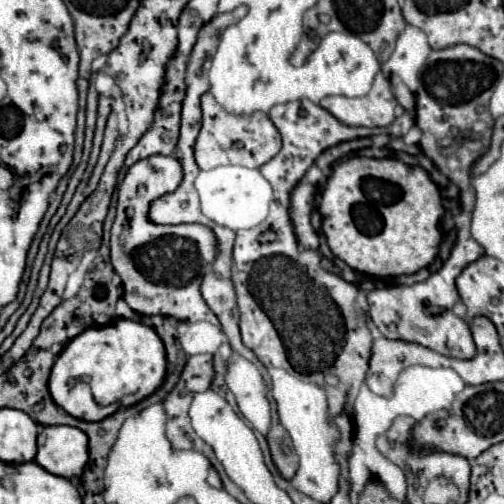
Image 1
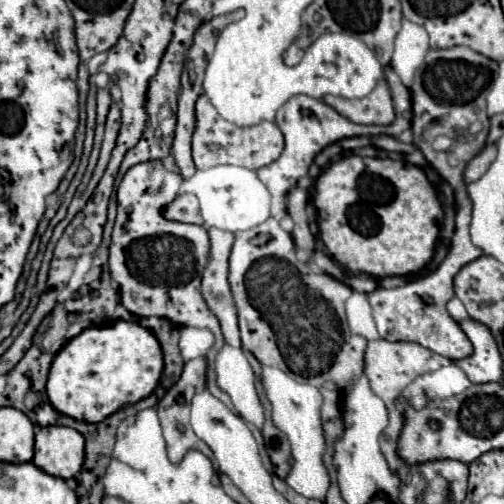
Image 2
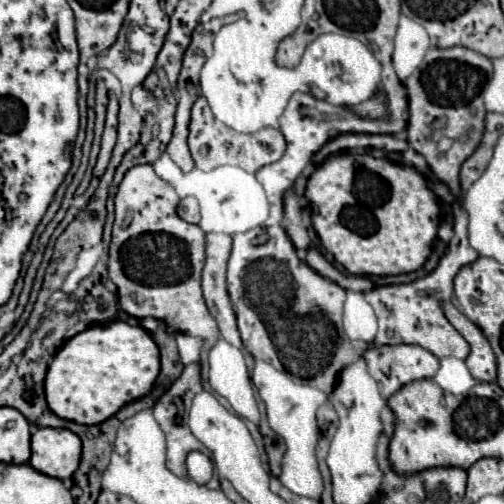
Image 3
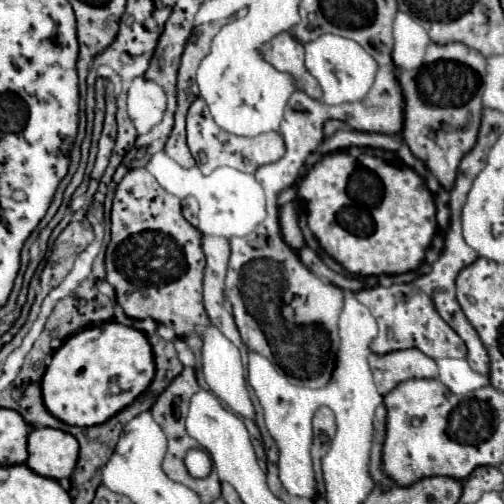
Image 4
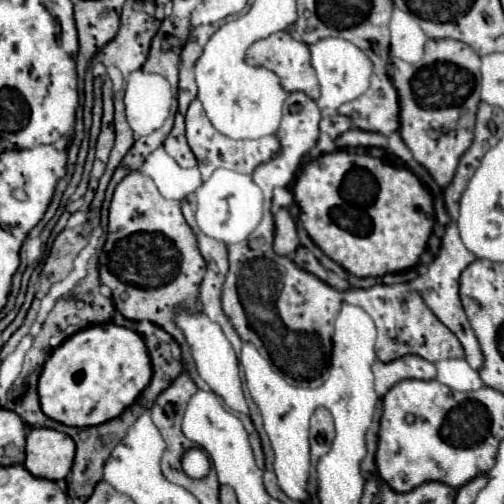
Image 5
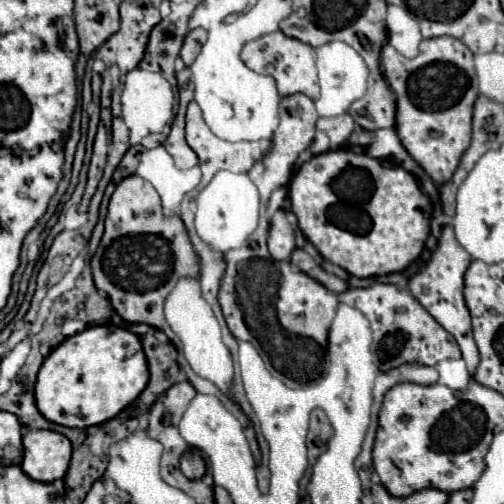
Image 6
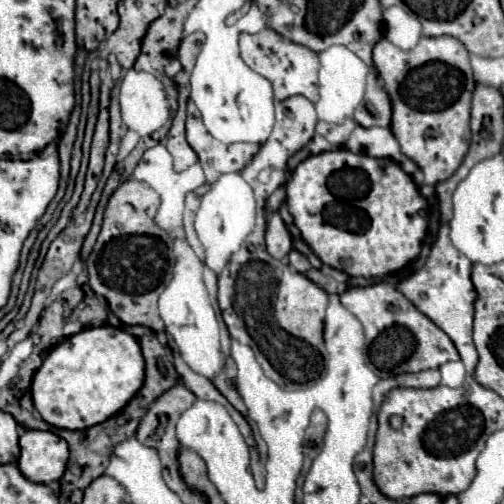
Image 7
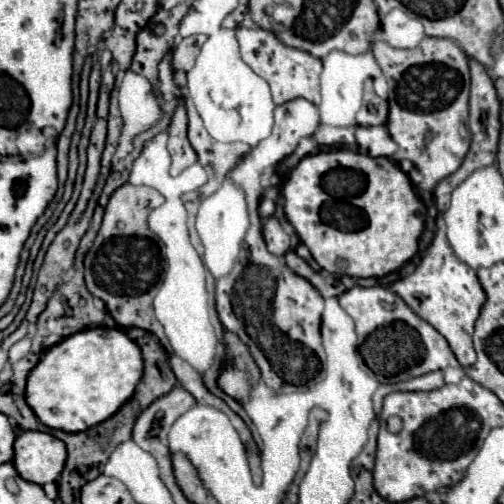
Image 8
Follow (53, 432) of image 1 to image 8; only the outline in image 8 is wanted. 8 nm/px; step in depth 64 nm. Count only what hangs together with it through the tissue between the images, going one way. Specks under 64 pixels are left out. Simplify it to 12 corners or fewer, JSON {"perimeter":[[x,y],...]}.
{"perimeter":[[22,432],[18,474],[40,486],[56,482],[66,444],[46,432]]}

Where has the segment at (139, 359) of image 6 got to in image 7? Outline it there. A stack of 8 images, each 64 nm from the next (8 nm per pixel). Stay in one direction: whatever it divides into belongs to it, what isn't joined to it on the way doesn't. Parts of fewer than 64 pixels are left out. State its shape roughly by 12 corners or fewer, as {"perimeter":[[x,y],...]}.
{"perimeter":[[84,328],[32,380],[40,416],[86,430],[144,384],[138,340]]}

